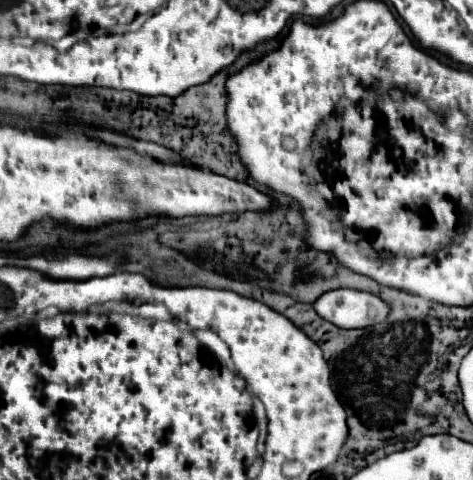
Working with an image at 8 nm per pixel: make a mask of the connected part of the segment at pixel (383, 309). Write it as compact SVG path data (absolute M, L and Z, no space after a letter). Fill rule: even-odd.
M338 288L322 294L314 304L314 310L338 328L368 328L384 322L390 314L390 304L364 290Z

